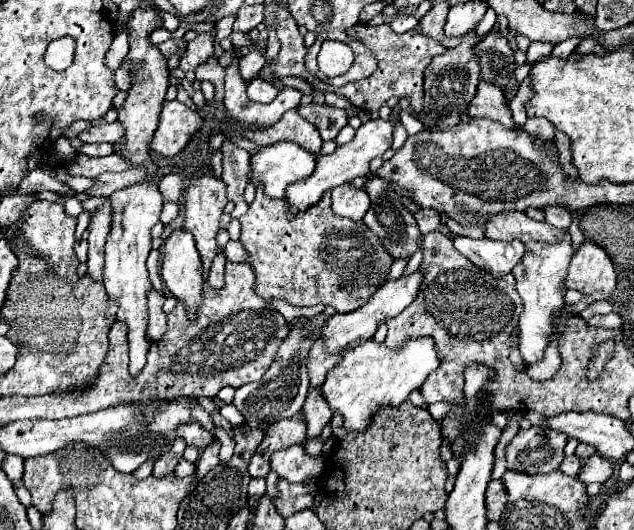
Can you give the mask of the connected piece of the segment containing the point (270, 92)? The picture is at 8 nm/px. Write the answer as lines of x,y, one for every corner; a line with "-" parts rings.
254,78
254,80
248,82
248,90
246,92
248,92
248,98
250,100
266,104
266,102
272,102
274,100
274,96
278,94
278,88
272,82
268,82
268,80

